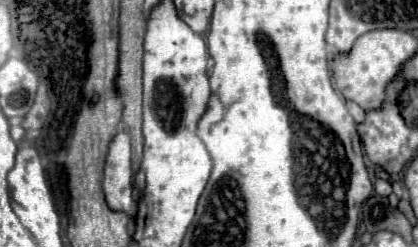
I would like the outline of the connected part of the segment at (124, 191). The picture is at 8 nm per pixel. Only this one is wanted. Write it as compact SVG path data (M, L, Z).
M119 130L109 142L109 154L105 160L105 180L103 180L105 198L111 210L125 214L135 214L137 204L133 200L131 186L131 144L129 134Z

